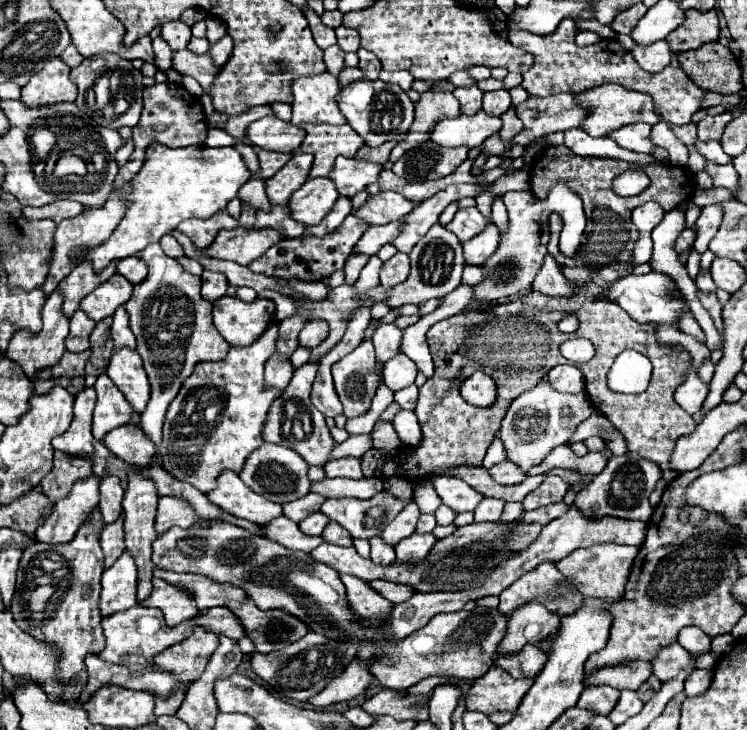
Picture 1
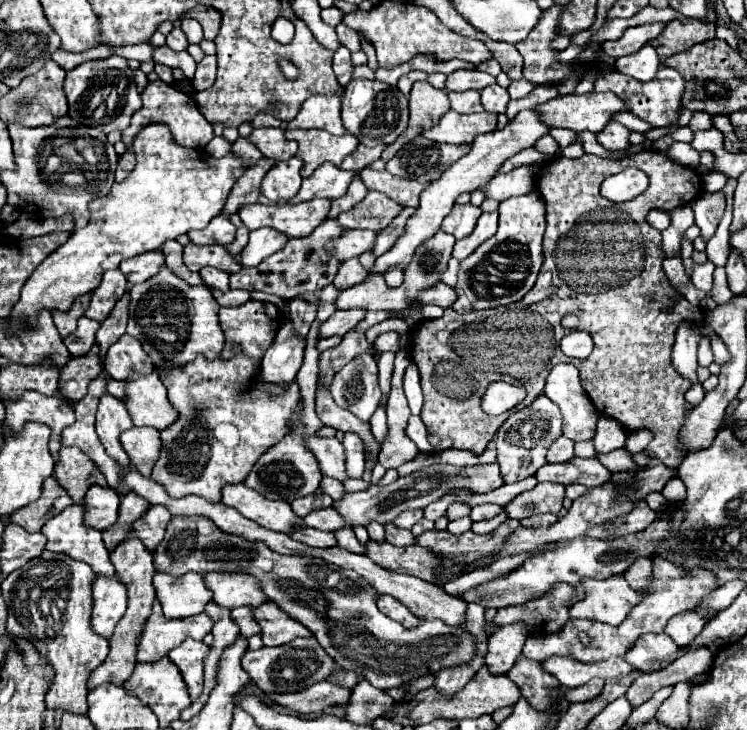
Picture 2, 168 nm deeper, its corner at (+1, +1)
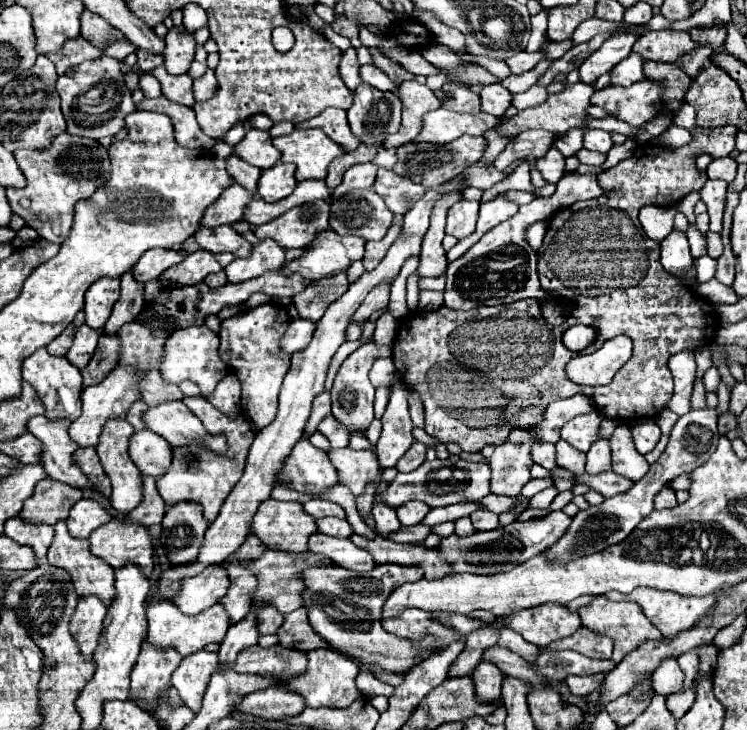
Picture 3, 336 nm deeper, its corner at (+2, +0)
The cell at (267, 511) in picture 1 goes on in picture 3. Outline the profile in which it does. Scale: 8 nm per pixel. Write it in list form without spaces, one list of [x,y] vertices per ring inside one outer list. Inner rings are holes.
[[[265,499],[251,521],[251,533],[265,545],[293,553],[305,553],[307,539],[315,531],[315,519],[301,509],[301,503],[293,501]]]

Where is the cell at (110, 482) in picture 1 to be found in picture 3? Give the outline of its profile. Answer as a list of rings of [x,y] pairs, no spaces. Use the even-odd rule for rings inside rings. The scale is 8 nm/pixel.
[[[81,499],[73,505],[67,525],[69,525],[69,533],[73,533],[73,537],[87,539],[97,527],[109,523],[109,519],[113,519],[113,517],[99,501]]]

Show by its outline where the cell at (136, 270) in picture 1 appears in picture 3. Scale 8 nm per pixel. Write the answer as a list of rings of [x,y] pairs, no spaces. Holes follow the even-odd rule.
[[[149,249],[135,263],[133,277],[139,283],[147,283],[151,279],[157,279],[171,265],[177,265],[181,259],[183,259],[181,253],[177,253],[173,249]]]

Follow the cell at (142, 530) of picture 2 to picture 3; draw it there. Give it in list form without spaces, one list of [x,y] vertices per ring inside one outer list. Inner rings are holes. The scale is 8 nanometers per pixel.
[[[117,519],[101,525],[101,529],[93,531],[91,551],[105,559],[111,567],[125,565],[127,561],[137,563],[143,573],[149,577],[153,571],[153,539],[147,527],[129,525]]]

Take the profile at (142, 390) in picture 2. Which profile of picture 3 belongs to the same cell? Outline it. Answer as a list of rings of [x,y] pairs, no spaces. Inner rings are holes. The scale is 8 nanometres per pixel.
[[[165,401],[149,407],[143,413],[147,429],[161,435],[171,447],[189,445],[193,441],[205,441],[205,445],[217,453],[225,453],[225,437],[211,437],[201,421],[183,405],[183,401]]]

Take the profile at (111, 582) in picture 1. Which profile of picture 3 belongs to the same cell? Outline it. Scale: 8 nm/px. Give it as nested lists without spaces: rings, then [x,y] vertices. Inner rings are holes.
[[[87,595],[79,599],[75,615],[71,619],[71,633],[79,641],[81,653],[87,659],[93,655],[97,647],[105,617],[107,617],[107,605],[99,597]]]

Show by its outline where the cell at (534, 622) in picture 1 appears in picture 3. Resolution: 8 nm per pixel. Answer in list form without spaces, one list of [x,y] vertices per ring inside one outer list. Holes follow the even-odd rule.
[[[483,661],[477,665],[473,671],[473,681],[475,681],[475,691],[481,701],[497,701],[501,697],[503,689],[503,679],[505,675],[497,665],[491,661]]]

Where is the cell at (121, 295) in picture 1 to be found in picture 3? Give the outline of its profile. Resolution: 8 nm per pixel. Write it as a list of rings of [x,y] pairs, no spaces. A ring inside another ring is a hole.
[[[101,277],[85,293],[85,319],[93,329],[101,329],[113,309],[113,303],[119,299],[119,279]]]

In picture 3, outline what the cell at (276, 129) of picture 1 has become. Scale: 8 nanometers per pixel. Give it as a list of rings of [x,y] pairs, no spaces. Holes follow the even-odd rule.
[[[249,129],[243,141],[235,145],[235,153],[259,169],[269,169],[281,159],[281,151],[273,147],[269,133],[259,129]]]

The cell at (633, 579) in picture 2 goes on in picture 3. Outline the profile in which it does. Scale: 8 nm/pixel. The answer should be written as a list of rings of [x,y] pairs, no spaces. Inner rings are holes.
[[[633,589],[633,593],[617,597],[621,599],[633,599],[641,605],[643,613],[649,617],[649,621],[665,635],[675,637],[683,631],[689,631],[705,613],[717,603],[715,595],[705,597],[681,597],[677,593],[669,591],[657,591],[657,589]]]

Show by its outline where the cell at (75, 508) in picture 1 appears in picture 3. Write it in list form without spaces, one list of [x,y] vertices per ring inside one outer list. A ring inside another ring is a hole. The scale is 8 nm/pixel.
[[[57,521],[55,523],[55,539],[47,551],[47,561],[51,565],[63,567],[71,573],[75,591],[83,597],[83,595],[97,595],[101,601],[105,601],[107,605],[111,603],[111,599],[115,597],[115,587],[113,587],[113,567],[105,561],[101,561],[101,557],[95,557],[89,549],[89,541],[87,539],[73,539],[67,531],[67,521]]]

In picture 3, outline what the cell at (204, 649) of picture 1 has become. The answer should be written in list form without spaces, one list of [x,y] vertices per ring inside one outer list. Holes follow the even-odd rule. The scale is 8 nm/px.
[[[201,649],[197,653],[183,657],[173,673],[173,687],[179,691],[181,701],[195,713],[201,709],[203,693],[215,669],[217,669],[217,653]]]

